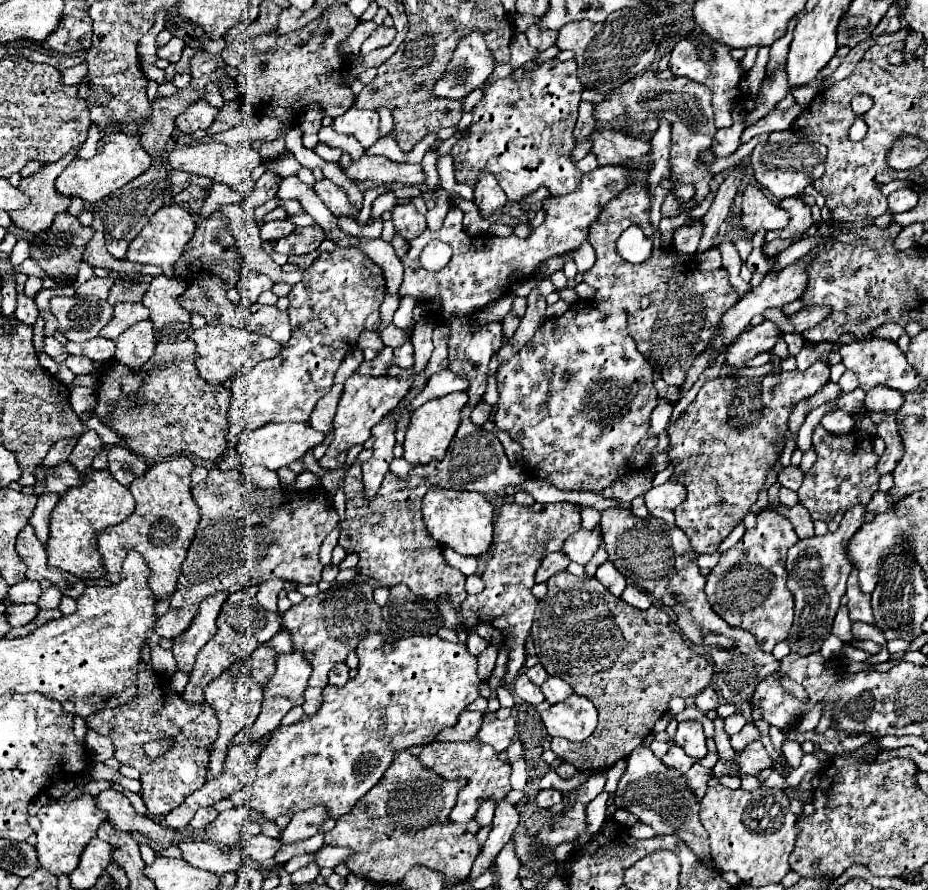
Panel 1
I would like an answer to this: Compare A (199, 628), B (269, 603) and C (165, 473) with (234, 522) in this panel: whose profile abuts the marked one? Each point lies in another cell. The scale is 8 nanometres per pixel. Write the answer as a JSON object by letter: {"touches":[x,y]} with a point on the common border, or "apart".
{"A":{"touches":[199,609]},"B":{"touches":[272,578]},"C":{"touches":[191,541]}}

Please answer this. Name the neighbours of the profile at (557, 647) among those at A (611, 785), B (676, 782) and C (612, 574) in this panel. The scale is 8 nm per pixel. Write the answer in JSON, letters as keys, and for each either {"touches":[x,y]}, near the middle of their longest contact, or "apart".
{"A":{"touches":[614,763]},"B":{"touches":[632,750]},"C":{"touches":[606,587]}}

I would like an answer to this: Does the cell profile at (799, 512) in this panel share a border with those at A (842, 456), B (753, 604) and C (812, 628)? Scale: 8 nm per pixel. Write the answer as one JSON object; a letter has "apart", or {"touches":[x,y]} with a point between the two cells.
{"A":{"touches":[807,510]},"B":{"touches":[789,521]},"C":{"touches":[806,538]}}

